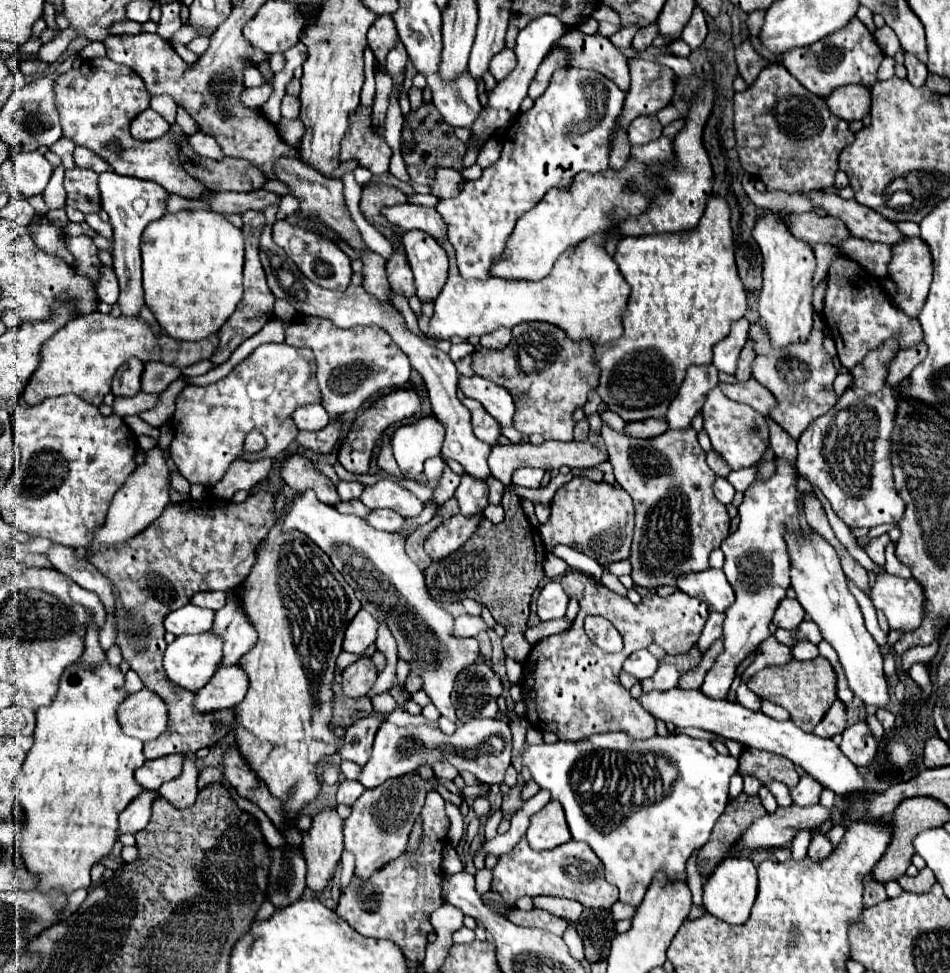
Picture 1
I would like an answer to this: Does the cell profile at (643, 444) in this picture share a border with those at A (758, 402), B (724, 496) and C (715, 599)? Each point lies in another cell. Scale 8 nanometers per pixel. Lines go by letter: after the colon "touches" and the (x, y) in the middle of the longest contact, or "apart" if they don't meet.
A: apart
B: touches (714, 495)
C: touches (689, 572)

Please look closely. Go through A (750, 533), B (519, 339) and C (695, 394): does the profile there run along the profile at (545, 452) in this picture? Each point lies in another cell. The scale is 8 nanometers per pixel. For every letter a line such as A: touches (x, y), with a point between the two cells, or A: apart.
A: apart
B: touches (559, 440)
C: apart

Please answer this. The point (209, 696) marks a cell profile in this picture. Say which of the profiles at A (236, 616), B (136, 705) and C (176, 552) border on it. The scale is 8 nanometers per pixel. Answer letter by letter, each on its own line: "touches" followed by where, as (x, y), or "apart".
A: touches (226, 666)
B: apart
C: touches (194, 707)

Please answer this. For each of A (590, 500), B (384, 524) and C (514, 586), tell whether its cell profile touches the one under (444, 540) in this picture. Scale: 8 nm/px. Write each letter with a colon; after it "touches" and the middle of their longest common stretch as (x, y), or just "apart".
A: apart
B: apart
C: touches (462, 545)

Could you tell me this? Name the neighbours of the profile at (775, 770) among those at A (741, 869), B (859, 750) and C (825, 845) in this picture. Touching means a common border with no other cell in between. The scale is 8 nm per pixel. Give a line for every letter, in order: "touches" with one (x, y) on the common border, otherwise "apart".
A: apart
B: apart
C: apart

